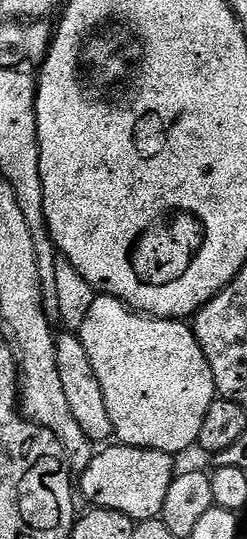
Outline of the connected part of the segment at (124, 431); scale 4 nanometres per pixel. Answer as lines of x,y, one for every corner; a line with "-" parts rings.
97,294
91,310
79,329
79,335
95,366
99,386
103,386
103,398
107,402
107,414
111,414
114,437
129,448
150,448
156,452
178,454
197,444
203,430
203,418
218,399
215,378
211,366
199,346
196,334
188,323
179,320
160,320
133,311
128,304
114,296

